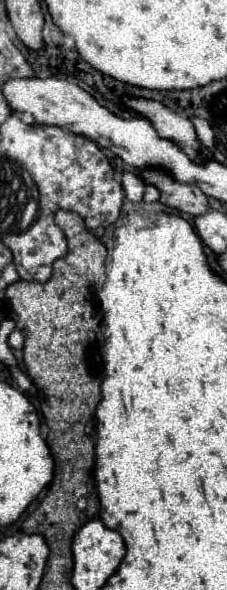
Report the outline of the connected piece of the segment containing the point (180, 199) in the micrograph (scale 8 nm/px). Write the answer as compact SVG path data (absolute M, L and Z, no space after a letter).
M148 169L142 173L142 179L148 185L154 185L160 189L162 197L160 201L172 209L190 213L190 215L204 215L210 211L208 197L196 187L196 185L186 185L174 181L166 171L162 169Z

